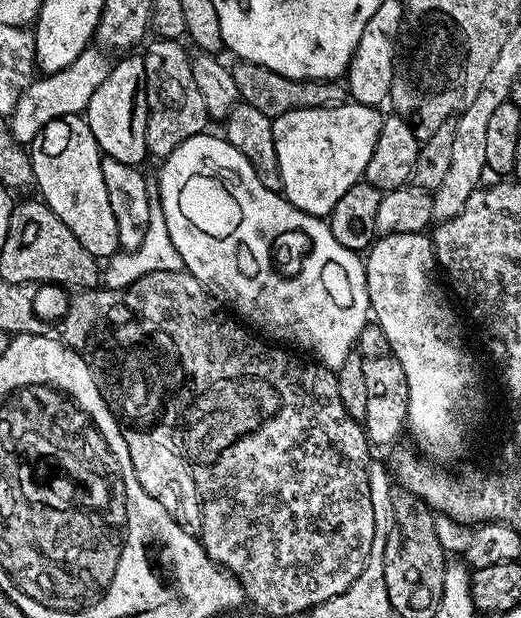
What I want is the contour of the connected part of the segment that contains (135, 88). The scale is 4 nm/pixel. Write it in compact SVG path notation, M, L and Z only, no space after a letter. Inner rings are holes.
M141 58L126 59L123 63L115 62L104 85L100 85L96 93L92 93L92 101L88 101L84 118L105 158L135 165L141 164L142 158L147 158L146 124L139 121L140 100L144 95L145 81L146 70ZM137 119L138 123L134 123Z

